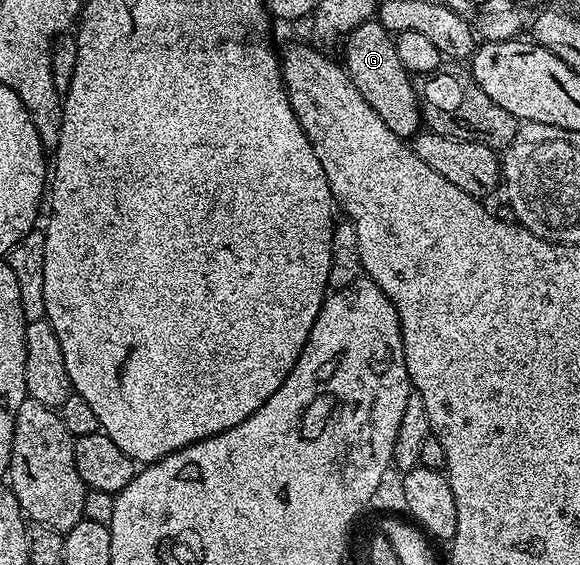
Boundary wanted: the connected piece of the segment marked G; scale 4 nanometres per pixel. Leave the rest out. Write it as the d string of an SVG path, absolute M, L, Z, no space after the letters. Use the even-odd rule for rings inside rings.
M367 21L345 36L345 43L344 66L356 89L360 89L360 97L364 97L364 101L376 109L376 117L380 117L380 121L384 121L384 125L388 125L396 137L413 140L424 123L420 95L410 72L404 69L404 65L400 65L394 35L382 23Z

